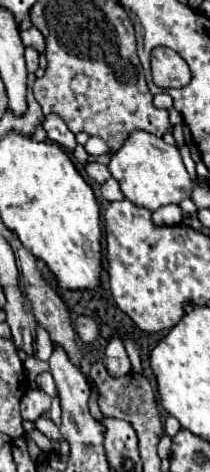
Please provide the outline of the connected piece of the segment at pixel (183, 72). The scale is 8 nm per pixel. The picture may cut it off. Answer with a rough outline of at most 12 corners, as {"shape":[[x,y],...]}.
{"shape":[[171,48],[151,52],[151,74],[159,88],[191,82],[187,62]]}

